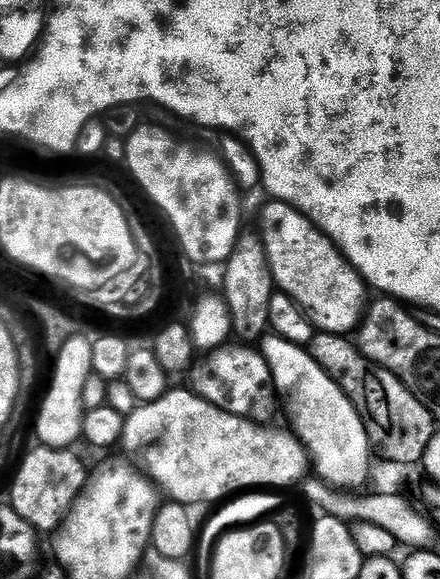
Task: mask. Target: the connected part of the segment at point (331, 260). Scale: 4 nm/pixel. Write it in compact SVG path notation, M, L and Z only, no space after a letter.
M297 210L282 211L286 212L280 213L279 216L268 217L266 225L262 228L262 244L266 247L264 263L270 270L270 276L274 279L277 291L283 297L293 300L299 309L310 317L310 323L319 333L339 338L346 338L357 333L368 308L367 285L355 272L354 267L347 264L345 256L334 247L329 236L315 228L301 212Z

